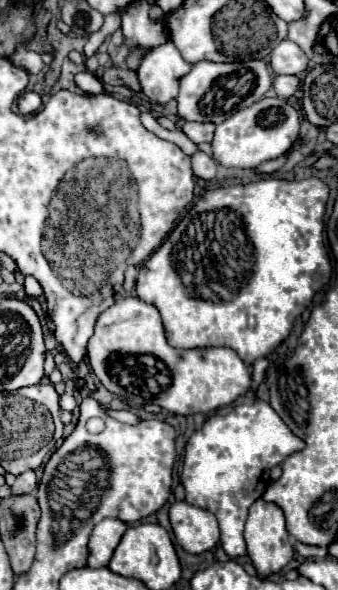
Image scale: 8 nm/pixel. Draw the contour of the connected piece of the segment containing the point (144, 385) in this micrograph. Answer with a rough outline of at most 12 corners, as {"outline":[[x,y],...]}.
{"outline":[[118,298],[88,342],[132,408],[206,414],[250,388],[230,348],[168,346],[158,310]]}

